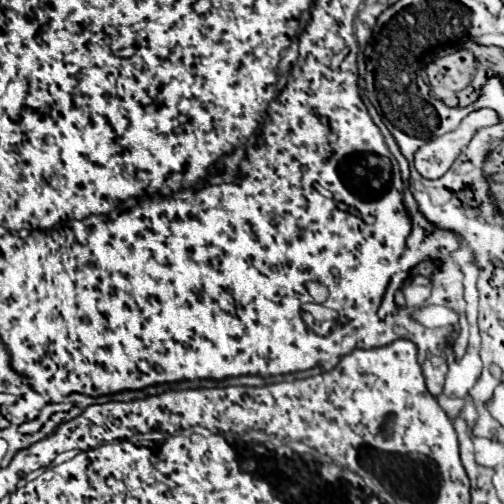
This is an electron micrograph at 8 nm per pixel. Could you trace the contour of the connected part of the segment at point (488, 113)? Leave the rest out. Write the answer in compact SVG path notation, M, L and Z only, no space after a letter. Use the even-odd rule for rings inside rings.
M474 110L470 112L456 130L426 142L414 156L414 166L424 178L440 178L458 158L462 148L470 142L472 134L484 126L500 124L500 116L492 110Z

